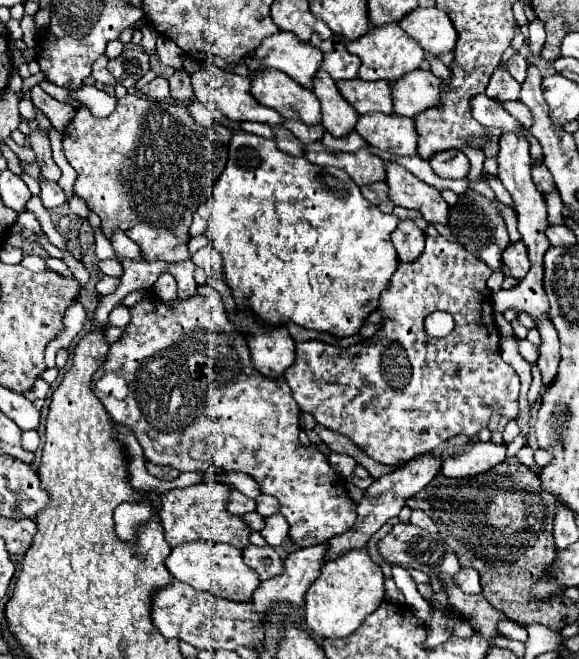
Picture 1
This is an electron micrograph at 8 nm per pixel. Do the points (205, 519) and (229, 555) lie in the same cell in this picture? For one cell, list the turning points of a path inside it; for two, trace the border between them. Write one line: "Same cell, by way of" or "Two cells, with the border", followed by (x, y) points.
Two cells, with the border (171, 548), (179, 547), (179, 544), (186, 544), (187, 542), (210, 540), (234, 544), (242, 551)

